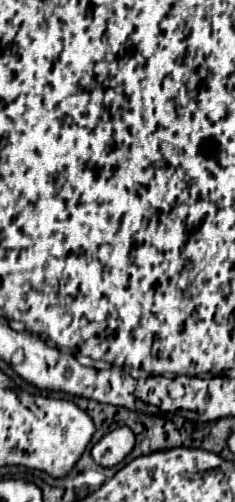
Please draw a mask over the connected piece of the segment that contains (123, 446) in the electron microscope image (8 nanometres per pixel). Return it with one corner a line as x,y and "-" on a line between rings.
120,427
104,435
94,447
92,457
102,467
118,465
134,449
134,433
128,427

